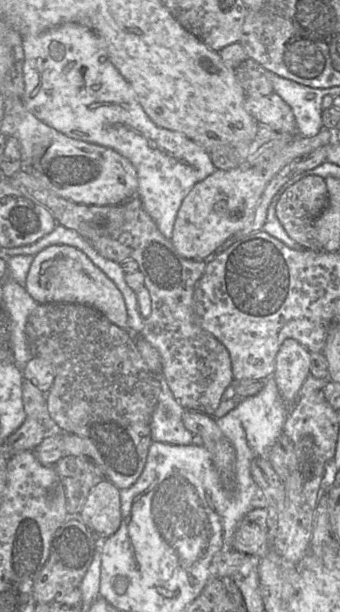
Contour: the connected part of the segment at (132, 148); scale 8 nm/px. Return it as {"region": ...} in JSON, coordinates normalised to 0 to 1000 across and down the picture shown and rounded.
{"region":[[[194,38],[115,56],[76,56],[68,59],[68,82],[71,150],[65,155],[65,163],[79,180],[135,204],[197,221],[200,224],[321,240],[371,257],[394,270],[403,279],[406,307],[397,320],[415,327],[421,340],[453,359],[474,382],[500,391],[524,343],[541,324],[576,299],[594,296],[635,278],[615,250],[594,239],[553,225],[535,216],[468,208],[441,194],[397,158],[397,154],[374,131],[350,119],[350,116],[318,96],[303,67],[262,46],[224,38]]]}

